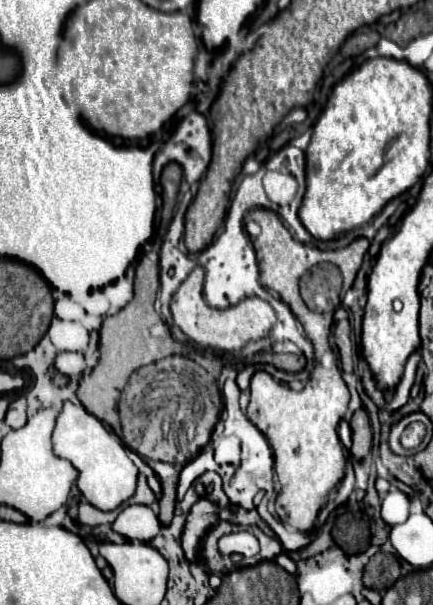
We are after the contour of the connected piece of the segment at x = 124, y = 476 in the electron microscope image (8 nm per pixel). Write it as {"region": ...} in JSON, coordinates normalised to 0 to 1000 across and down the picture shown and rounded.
{"region":[[[148,664],[129,698],[129,711],[120,717],[120,731],[125,747],[139,757],[162,760],[171,774],[180,774],[185,790],[176,803],[189,820],[226,843],[268,843],[309,817],[319,793],[314,767],[296,757],[291,740],[282,740],[282,734],[240,707],[240,701],[222,688],[203,684],[194,671]]]}

